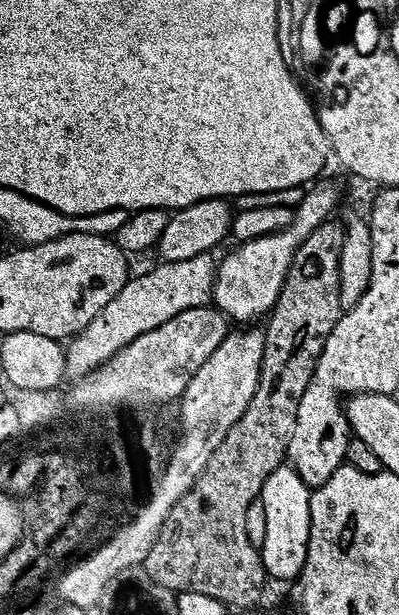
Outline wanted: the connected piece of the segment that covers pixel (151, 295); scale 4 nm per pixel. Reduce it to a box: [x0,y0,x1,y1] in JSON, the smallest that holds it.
[65,252,216,379]

